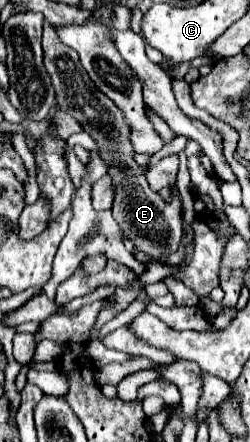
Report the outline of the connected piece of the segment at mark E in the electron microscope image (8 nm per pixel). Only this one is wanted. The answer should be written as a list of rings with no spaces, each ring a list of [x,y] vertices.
[[[44,22],[42,46],[44,46],[44,64],[56,88],[58,108],[74,116],[84,126],[84,130],[96,140],[102,160],[110,164],[108,174],[114,178],[114,190],[116,190],[114,206],[112,206],[114,220],[120,224],[122,232],[126,232],[128,240],[134,246],[142,246],[142,250],[146,250],[148,254],[166,254],[170,250],[176,250],[182,238],[180,196],[174,194],[174,202],[166,206],[166,202],[158,198],[158,192],[150,190],[144,176],[146,168],[138,166],[132,160],[134,150],[130,146],[126,120],[122,118],[122,114],[118,114],[118,108],[114,108],[114,104],[88,80],[86,70],[82,70],[82,64],[78,62],[78,54],[70,46],[60,42],[56,28],[50,22]]]

